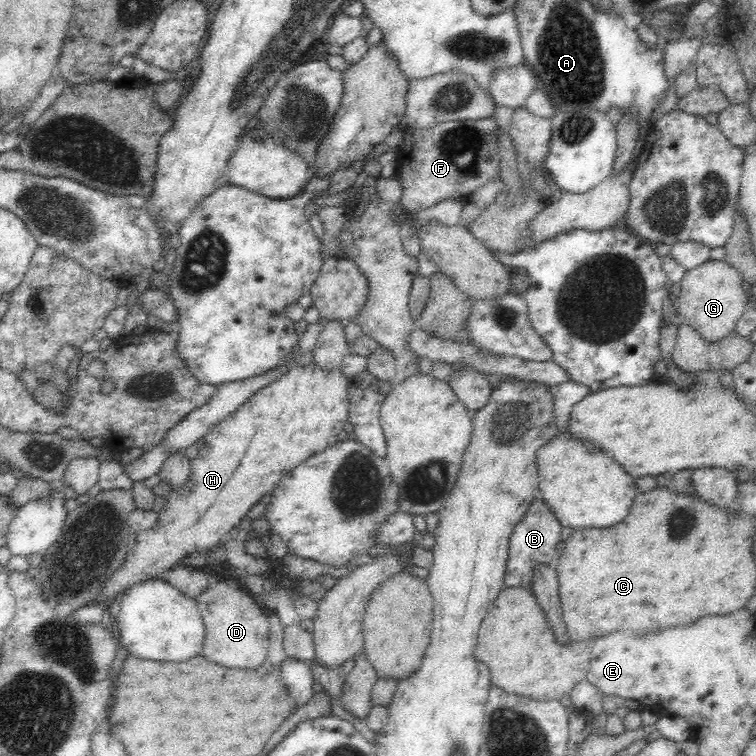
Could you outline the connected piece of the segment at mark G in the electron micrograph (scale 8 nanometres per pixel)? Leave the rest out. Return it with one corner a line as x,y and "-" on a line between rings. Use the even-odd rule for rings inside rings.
709,260
696,268
686,271
686,274
680,281
681,291
677,298
681,313
686,322
708,343
715,343
725,339
730,333
736,332
736,324
741,316
751,307
749,297
742,288
741,274
730,266
725,260

